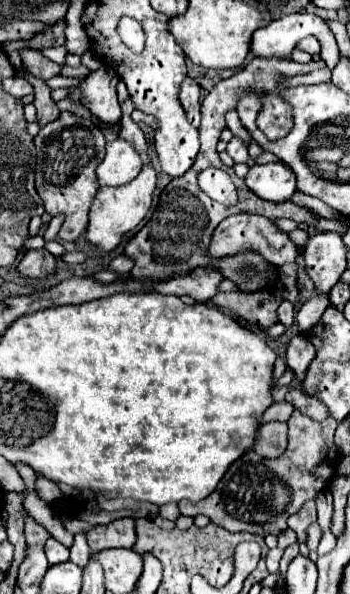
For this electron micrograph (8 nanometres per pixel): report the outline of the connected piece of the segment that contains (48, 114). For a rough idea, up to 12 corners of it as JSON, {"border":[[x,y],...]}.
{"border":[[24,67],[22,77],[34,87],[38,123],[46,125],[60,117],[46,81]]}

